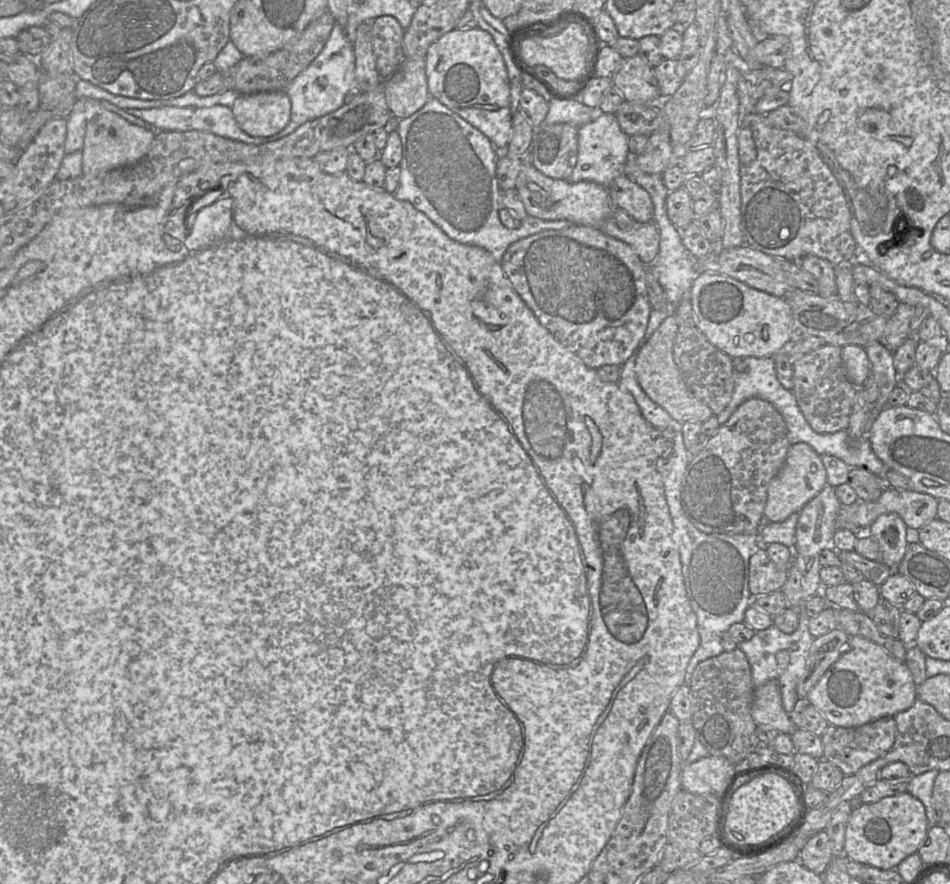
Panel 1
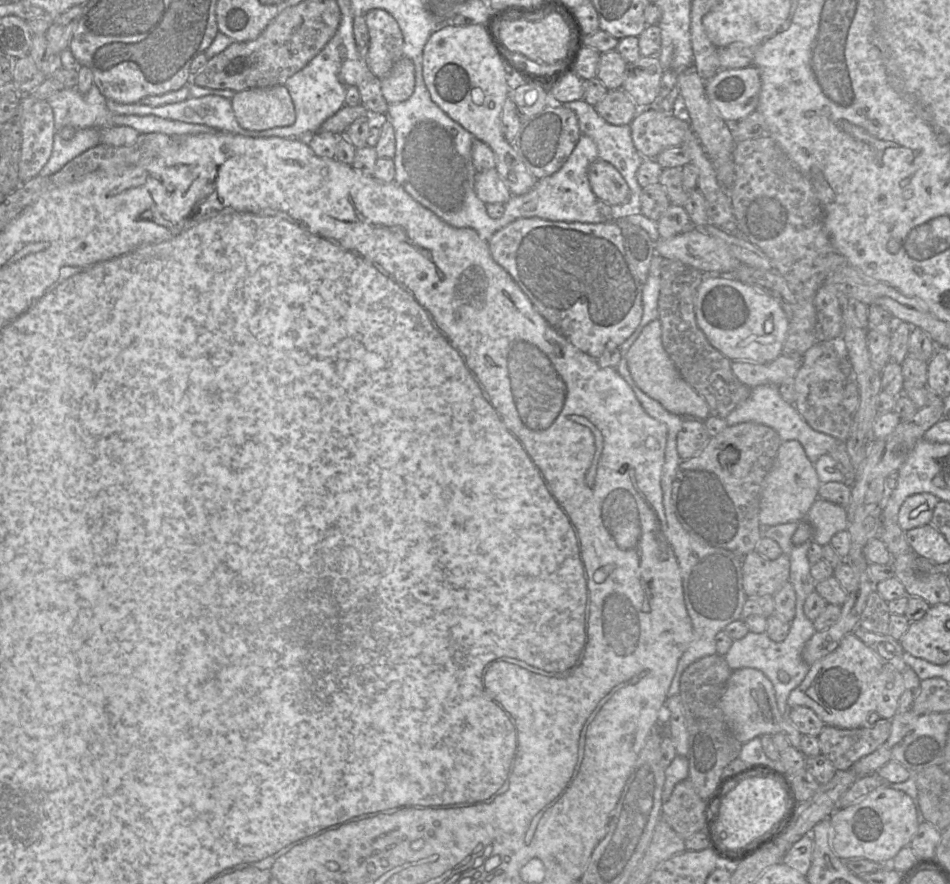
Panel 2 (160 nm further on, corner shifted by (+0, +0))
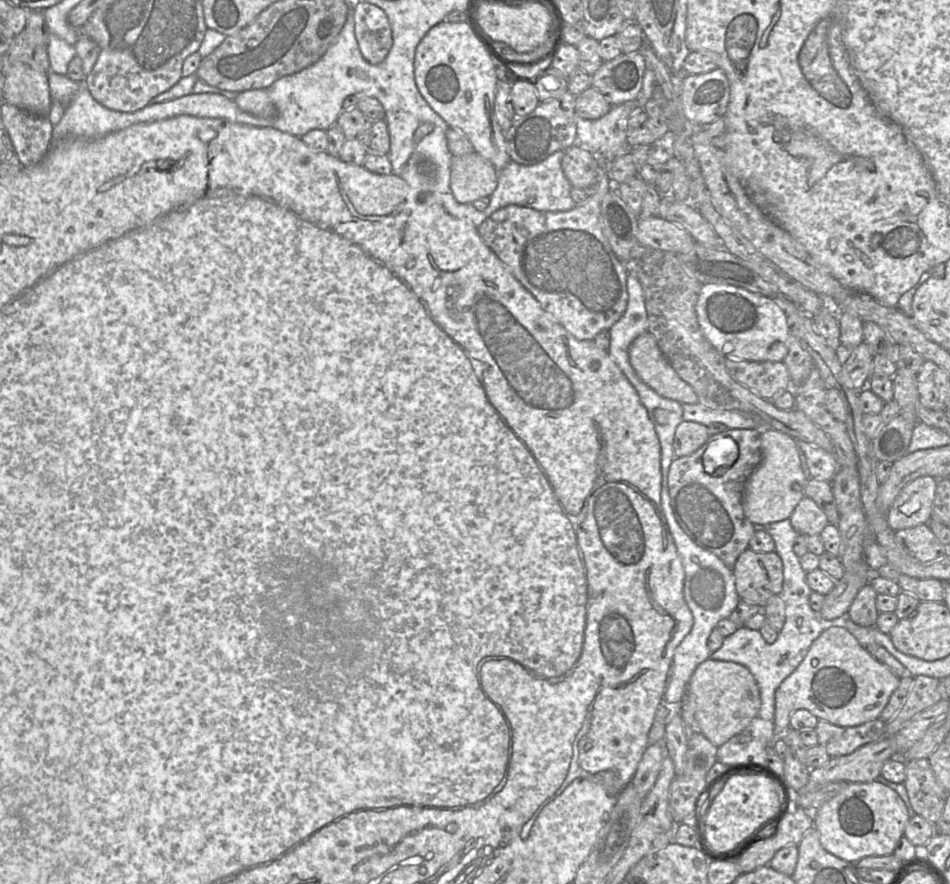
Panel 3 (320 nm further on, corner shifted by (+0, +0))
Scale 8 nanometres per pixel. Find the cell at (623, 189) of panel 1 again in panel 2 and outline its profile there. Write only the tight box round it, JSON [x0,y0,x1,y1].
[588,159,630,205]

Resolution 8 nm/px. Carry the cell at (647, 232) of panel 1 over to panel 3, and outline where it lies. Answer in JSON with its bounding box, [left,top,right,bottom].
[485,150,576,216]

